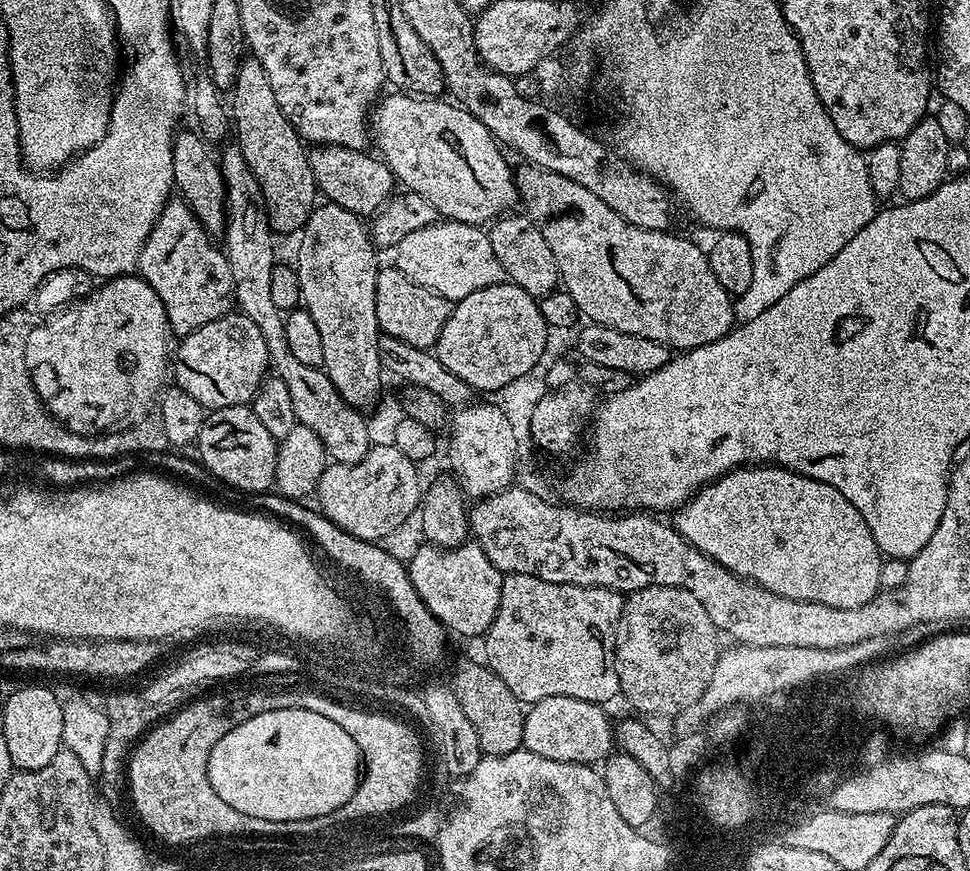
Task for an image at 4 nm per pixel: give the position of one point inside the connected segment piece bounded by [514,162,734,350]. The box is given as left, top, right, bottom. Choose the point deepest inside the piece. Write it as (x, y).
(643, 282)

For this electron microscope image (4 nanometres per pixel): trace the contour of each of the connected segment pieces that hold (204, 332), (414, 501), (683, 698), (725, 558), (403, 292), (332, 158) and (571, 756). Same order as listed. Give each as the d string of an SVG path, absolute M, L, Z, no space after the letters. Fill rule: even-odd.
M233 310L214 322L206 322L206 326L194 330L179 343L180 349L177 352L175 349L174 352L175 387L190 394L194 402L198 402L206 410L219 410L239 404L248 406L256 400L260 383L264 380L264 371L268 372L270 367L265 339L250 317L239 310Z
M385 442L370 447L367 454L354 465L329 463L316 484L315 499L320 499L319 511L327 520L336 524L344 532L349 532L357 540L377 542L383 536L391 534L408 520L408 515L415 513L422 499L422 483L416 479L417 465L398 450L395 444Z
M646 587L629 593L621 609L615 638L615 670L623 699L626 698L637 713L650 718L660 713L660 706L642 704L674 704L677 715L691 711L693 705L707 695L715 677L720 658L720 645L716 639L718 633L706 608L689 591L678 587Z
M745 466L734 472L728 472L727 475L717 479L715 483L701 488L688 503L679 508L675 516L674 527L683 540L694 545L698 551L721 564L723 568L729 568L735 576L741 576L743 580L751 580L754 584L760 584L766 590L770 590L782 598L816 602L822 606L834 608L857 608L866 606L866 602L873 600L881 591L880 560L882 561L882 553L879 546L876 545L876 539L870 526L866 526L862 514L858 514L858 510L854 510L852 503L846 498L842 498L842 494L838 494L838 490L834 490L834 486L830 486L826 482L799 476L796 472L790 472L779 466Z
M395 266L381 267L376 275L374 294L377 329L385 337L392 337L412 347L431 349L435 345L442 326L446 326L452 304L438 294L428 292L422 286L410 282Z
M324 146L308 157L317 189L323 195L325 192L335 207L344 208L361 218L371 217L394 192L394 177L388 165L365 154L363 151L350 151L349 148Z
M542 698L524 713L523 747L542 758L558 762L595 765L596 760L603 761L613 751L612 744L614 748L614 724L612 720L600 722L594 716L596 707L596 704L578 698Z

